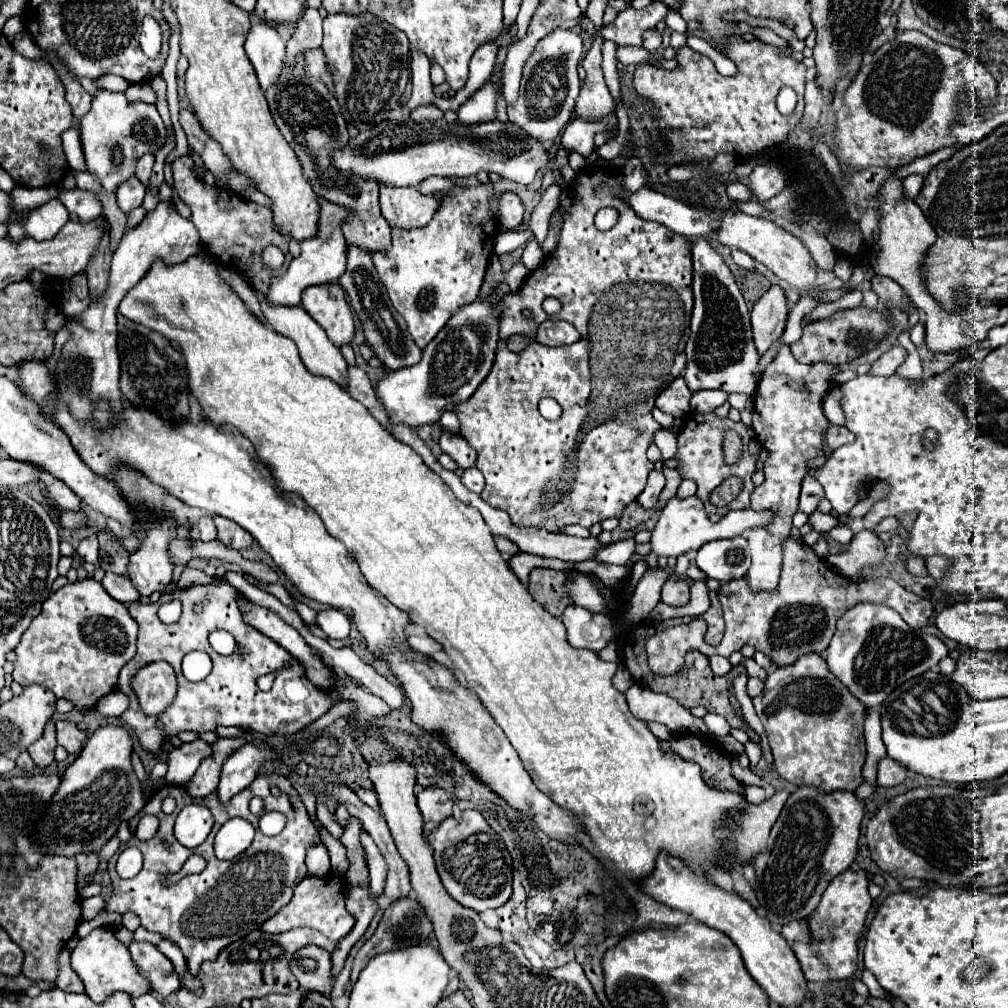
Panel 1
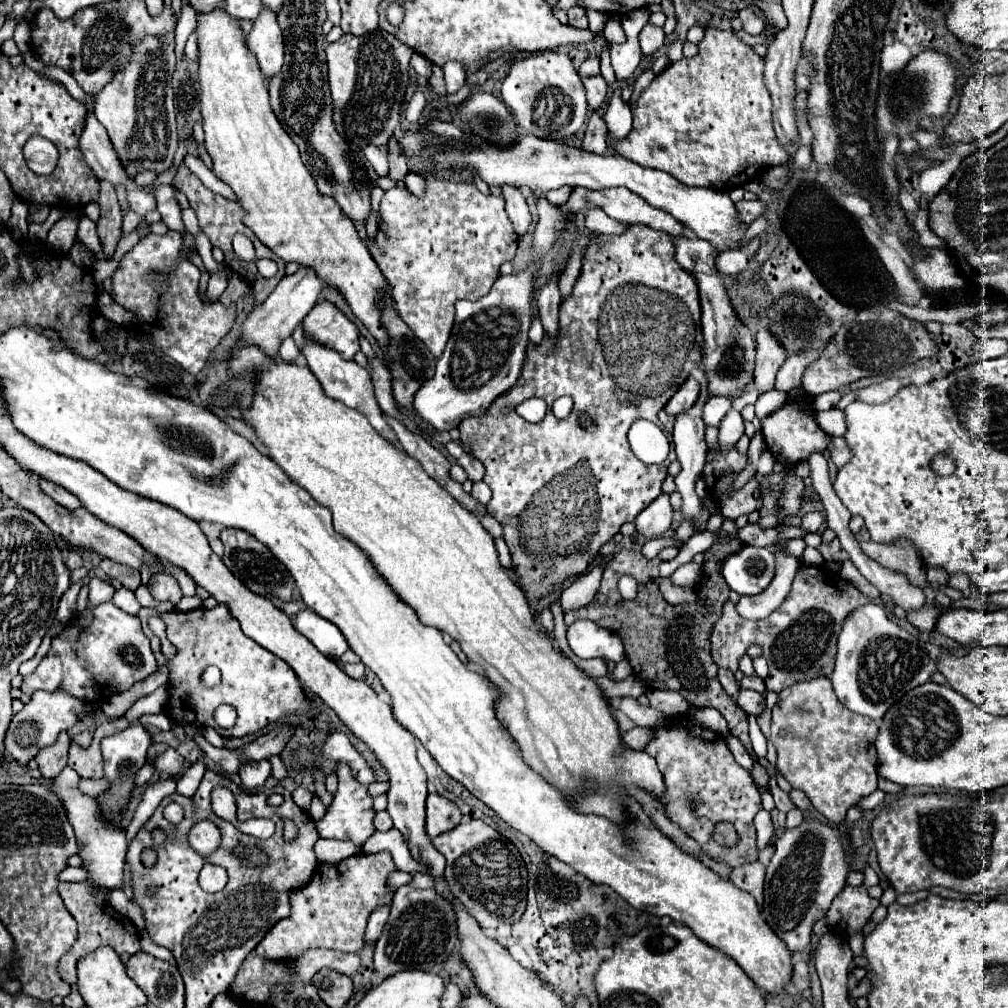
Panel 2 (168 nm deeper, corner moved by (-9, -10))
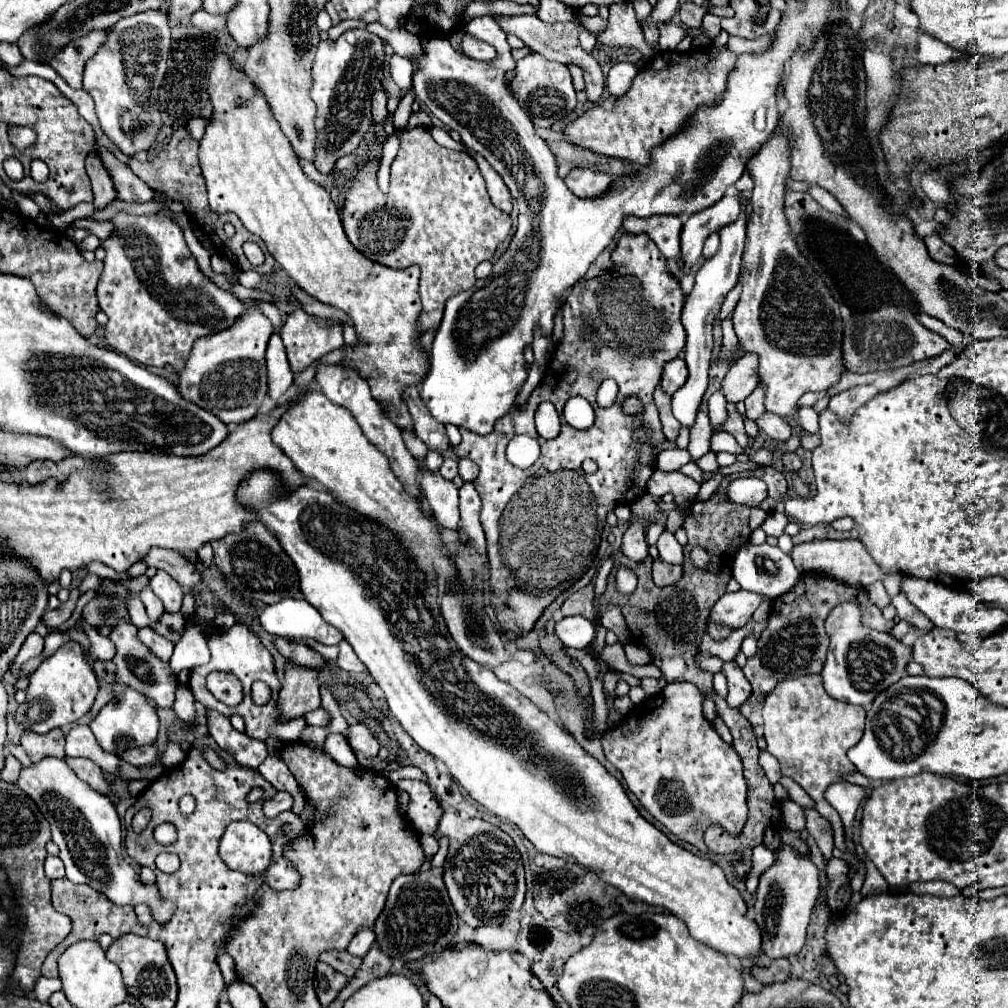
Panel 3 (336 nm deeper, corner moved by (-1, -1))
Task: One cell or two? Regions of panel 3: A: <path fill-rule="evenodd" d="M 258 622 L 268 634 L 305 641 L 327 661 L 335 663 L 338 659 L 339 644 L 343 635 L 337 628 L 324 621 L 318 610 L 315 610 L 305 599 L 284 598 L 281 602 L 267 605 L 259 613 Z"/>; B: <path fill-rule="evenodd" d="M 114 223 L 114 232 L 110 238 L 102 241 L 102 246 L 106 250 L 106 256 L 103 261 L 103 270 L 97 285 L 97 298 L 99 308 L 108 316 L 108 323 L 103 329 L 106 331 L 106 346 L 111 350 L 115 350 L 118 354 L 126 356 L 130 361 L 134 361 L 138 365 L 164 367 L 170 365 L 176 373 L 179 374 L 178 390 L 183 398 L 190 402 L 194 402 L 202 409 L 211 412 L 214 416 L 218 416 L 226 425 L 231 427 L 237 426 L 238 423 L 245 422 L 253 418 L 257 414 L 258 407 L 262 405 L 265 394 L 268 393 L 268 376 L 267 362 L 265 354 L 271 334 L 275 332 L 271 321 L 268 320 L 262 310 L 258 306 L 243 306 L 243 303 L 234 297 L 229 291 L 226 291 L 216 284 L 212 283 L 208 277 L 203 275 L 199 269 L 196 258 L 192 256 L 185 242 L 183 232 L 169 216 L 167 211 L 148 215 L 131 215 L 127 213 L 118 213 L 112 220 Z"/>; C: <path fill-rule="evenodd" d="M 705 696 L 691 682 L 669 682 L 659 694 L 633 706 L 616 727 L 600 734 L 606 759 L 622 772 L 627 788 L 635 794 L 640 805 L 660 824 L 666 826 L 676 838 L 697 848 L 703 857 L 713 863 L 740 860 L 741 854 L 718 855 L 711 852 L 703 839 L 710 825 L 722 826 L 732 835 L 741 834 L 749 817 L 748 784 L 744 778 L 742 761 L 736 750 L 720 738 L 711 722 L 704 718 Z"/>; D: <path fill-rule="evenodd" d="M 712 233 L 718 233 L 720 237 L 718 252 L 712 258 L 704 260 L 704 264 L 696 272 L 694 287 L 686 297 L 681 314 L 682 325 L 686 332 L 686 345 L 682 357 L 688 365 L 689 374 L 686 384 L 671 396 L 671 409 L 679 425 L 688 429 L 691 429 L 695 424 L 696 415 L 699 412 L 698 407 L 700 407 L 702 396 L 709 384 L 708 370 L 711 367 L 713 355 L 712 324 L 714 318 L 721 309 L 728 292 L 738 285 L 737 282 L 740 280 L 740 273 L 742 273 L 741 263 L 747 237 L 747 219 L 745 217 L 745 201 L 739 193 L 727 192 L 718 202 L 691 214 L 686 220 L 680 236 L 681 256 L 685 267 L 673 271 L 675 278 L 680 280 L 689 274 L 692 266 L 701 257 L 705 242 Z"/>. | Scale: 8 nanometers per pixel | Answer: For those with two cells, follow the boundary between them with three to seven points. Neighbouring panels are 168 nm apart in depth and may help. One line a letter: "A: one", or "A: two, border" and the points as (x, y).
A: two, border (305, 641), (315, 640), (320, 644), (338, 645)
B: two, border (244, 307), (229, 326), (216, 333), (198, 337), (193, 342), (179, 373)
C: one
D: two, border (742, 198), (740, 201), (740, 215), (737, 219), (716, 232)

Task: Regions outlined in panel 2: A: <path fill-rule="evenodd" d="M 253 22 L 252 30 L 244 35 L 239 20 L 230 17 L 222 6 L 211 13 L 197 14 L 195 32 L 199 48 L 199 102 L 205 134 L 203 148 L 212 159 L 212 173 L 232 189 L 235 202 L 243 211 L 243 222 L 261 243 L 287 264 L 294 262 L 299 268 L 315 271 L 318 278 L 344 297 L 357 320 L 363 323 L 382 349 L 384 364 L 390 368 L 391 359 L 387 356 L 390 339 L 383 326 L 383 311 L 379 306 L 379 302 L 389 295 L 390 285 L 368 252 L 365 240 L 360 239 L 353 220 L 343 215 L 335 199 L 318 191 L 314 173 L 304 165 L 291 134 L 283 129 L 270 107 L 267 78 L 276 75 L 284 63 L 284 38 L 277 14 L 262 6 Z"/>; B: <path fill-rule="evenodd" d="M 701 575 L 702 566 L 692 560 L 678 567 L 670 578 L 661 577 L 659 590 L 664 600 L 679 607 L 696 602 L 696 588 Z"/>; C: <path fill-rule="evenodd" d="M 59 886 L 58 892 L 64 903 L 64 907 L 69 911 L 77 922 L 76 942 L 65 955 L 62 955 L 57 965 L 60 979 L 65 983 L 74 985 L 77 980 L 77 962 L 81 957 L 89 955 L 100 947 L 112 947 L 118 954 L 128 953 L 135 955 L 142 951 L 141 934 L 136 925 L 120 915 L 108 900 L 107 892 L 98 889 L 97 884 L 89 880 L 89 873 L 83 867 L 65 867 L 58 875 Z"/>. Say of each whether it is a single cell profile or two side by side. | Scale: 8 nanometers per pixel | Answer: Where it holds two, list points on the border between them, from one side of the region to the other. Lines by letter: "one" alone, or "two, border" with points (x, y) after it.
A: two, border (245, 35), (245, 46), (255, 57), (259, 70), (266, 78)
B: two, border (668, 578), (678, 585), (695, 589)
C: two, border (59, 882), (83, 881), (97, 888)

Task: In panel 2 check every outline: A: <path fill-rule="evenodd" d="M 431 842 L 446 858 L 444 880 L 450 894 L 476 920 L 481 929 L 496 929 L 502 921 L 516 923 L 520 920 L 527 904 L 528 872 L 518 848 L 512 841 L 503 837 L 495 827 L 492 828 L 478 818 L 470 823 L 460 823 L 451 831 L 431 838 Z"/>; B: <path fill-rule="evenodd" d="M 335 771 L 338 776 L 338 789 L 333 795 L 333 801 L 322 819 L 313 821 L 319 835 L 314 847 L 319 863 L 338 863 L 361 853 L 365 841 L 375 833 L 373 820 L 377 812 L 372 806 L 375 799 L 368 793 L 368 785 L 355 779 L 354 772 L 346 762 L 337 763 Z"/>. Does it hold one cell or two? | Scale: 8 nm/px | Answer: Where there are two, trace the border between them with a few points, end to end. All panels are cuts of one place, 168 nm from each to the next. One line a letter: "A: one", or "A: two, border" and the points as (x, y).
A: one
B: two, border (319, 838), (349, 840), (360, 849)

